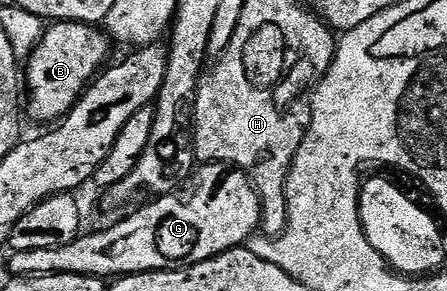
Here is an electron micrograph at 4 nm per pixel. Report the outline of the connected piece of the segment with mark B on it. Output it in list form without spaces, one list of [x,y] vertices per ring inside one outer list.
[[[51,23],[43,31],[41,42],[24,68],[24,84],[25,87],[26,84],[30,87],[29,115],[31,112],[38,120],[54,120],[50,122],[58,122],[65,118],[74,109],[78,97],[86,91],[107,63],[109,43],[111,44],[111,41],[107,33],[93,24]]]

